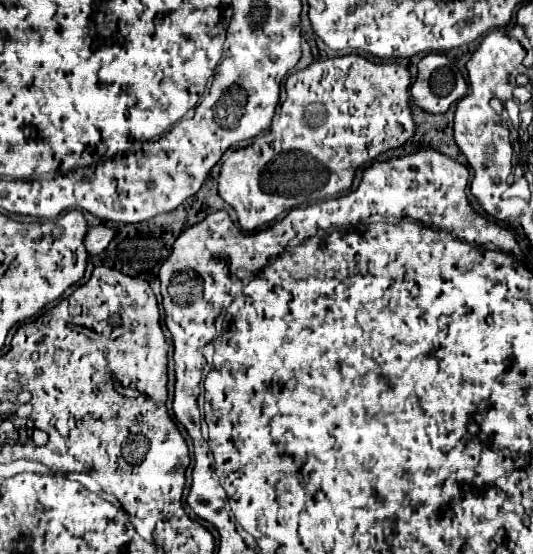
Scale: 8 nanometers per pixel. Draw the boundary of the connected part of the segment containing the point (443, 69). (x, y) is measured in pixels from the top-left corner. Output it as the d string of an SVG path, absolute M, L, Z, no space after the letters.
M430 53L418 63L418 77L412 85L414 101L428 113L446 113L452 103L468 91L460 69L446 55Z

